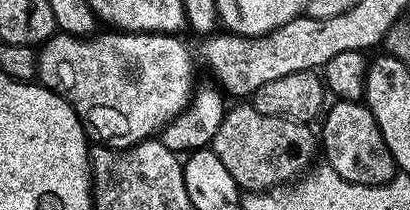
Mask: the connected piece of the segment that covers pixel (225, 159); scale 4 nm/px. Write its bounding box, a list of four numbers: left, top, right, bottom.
[210,103,317,193]

